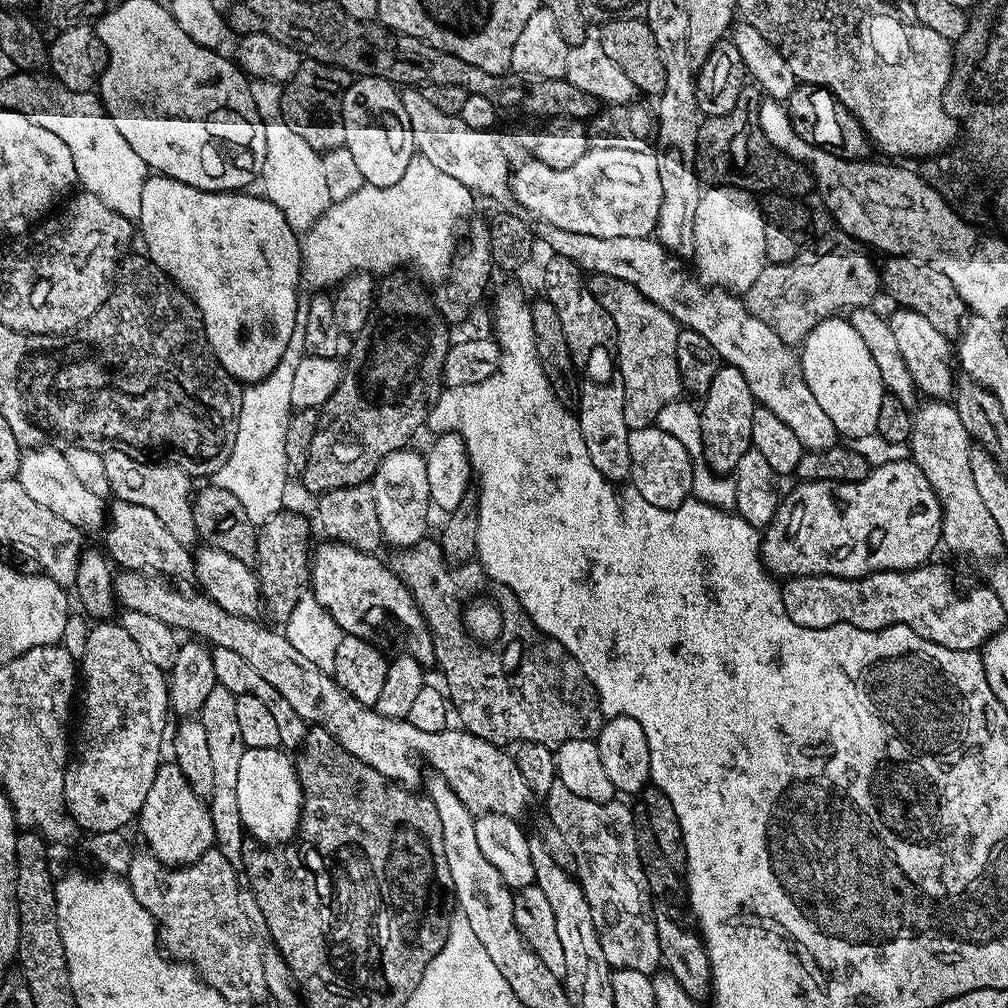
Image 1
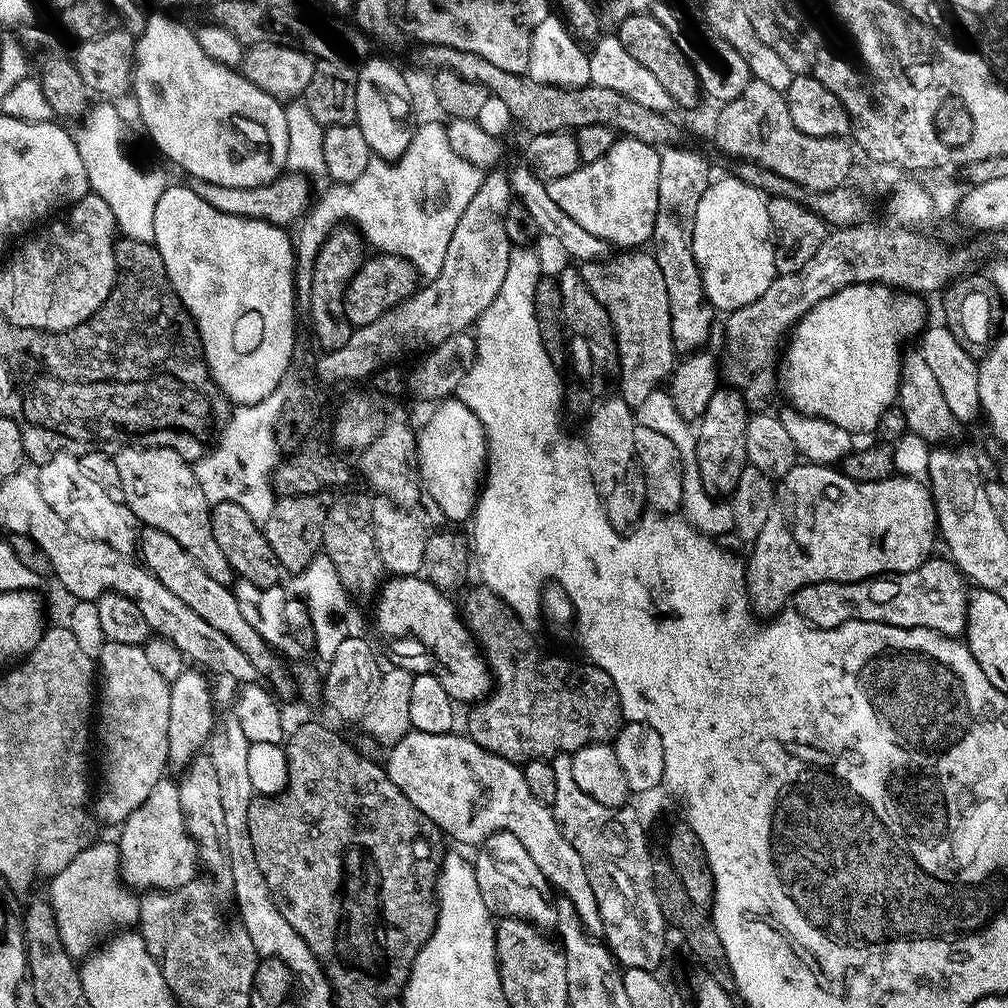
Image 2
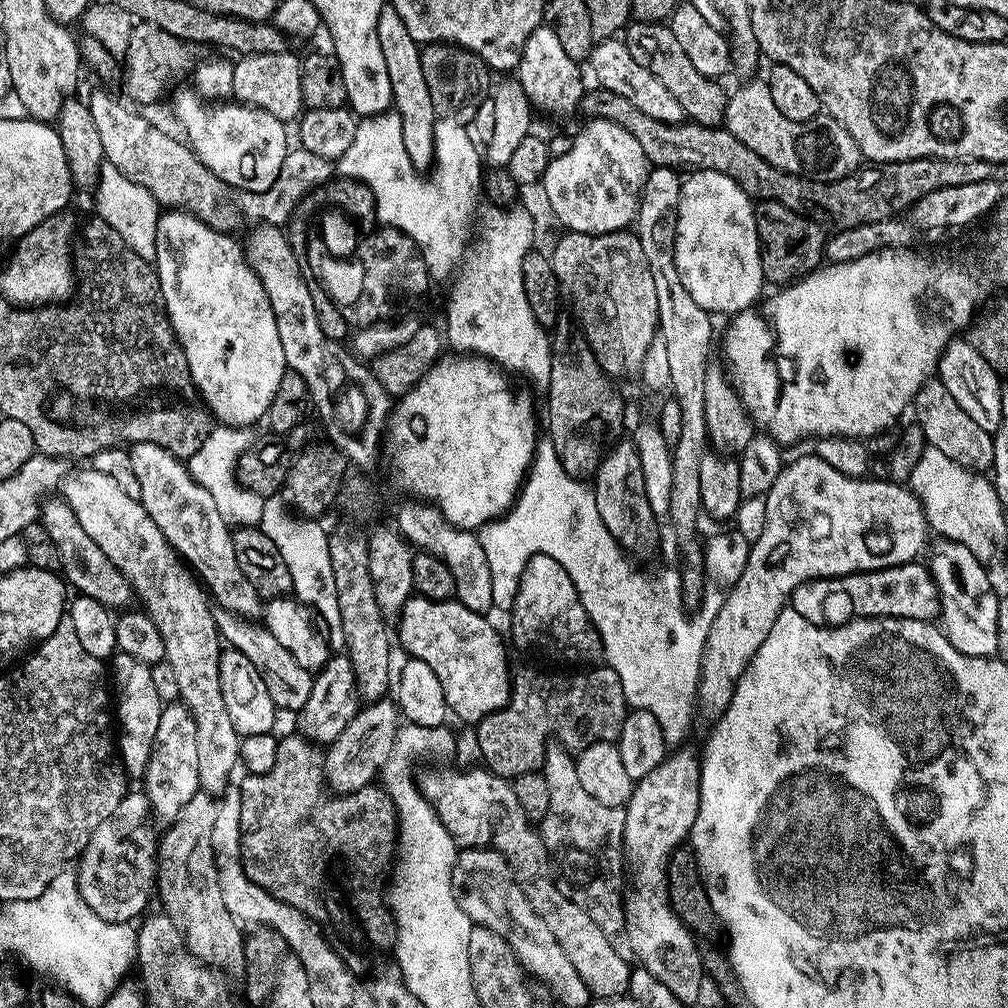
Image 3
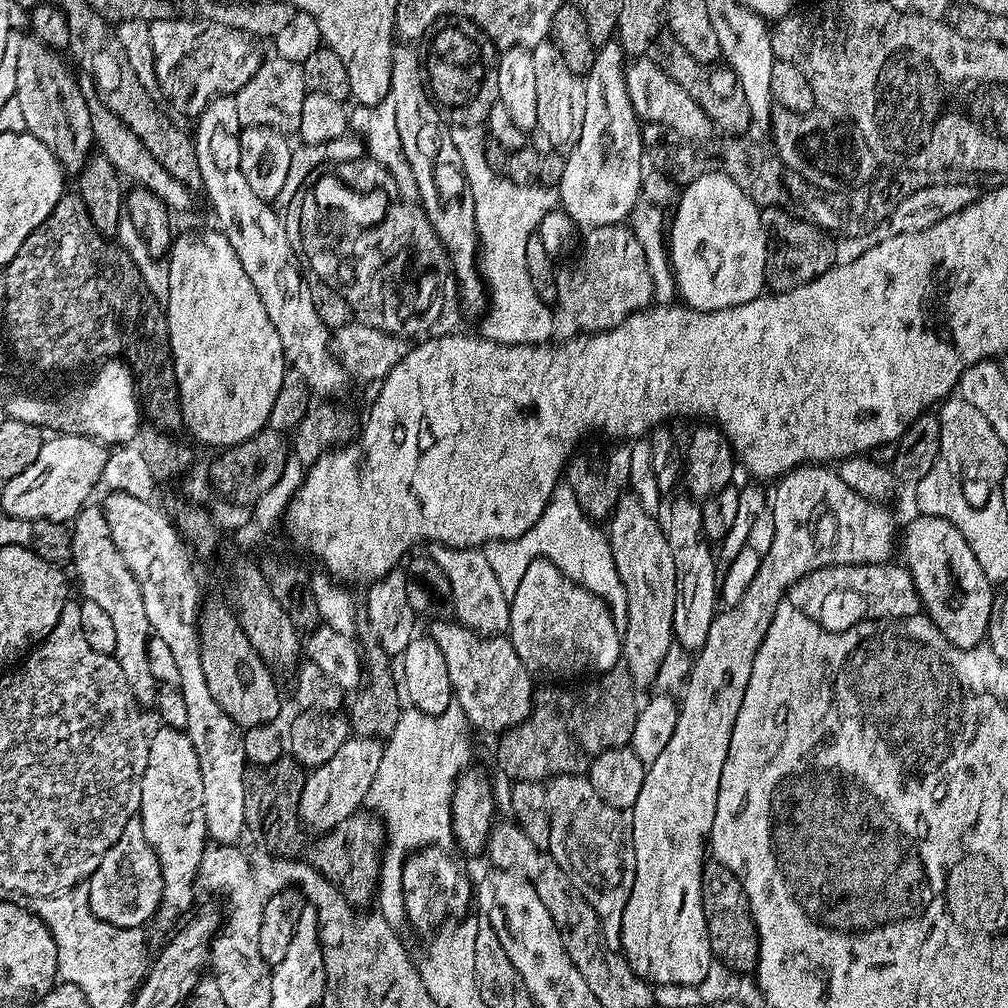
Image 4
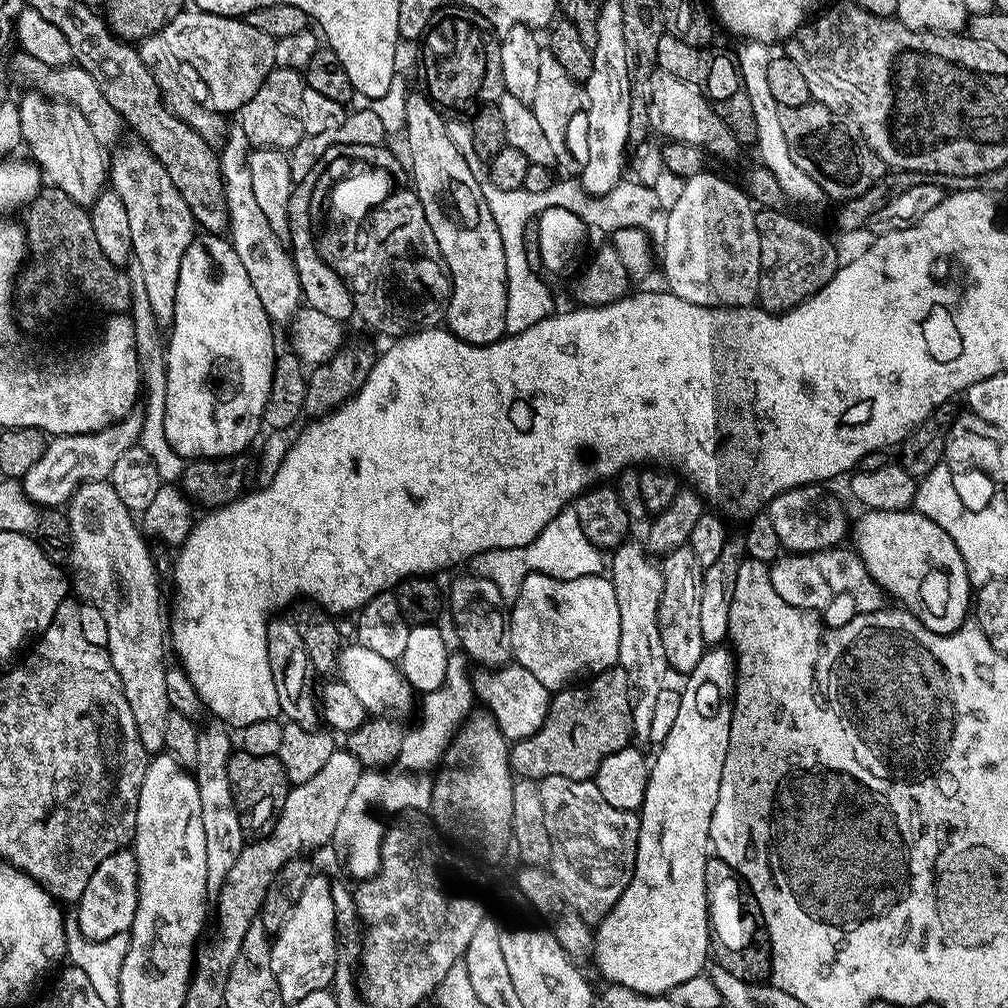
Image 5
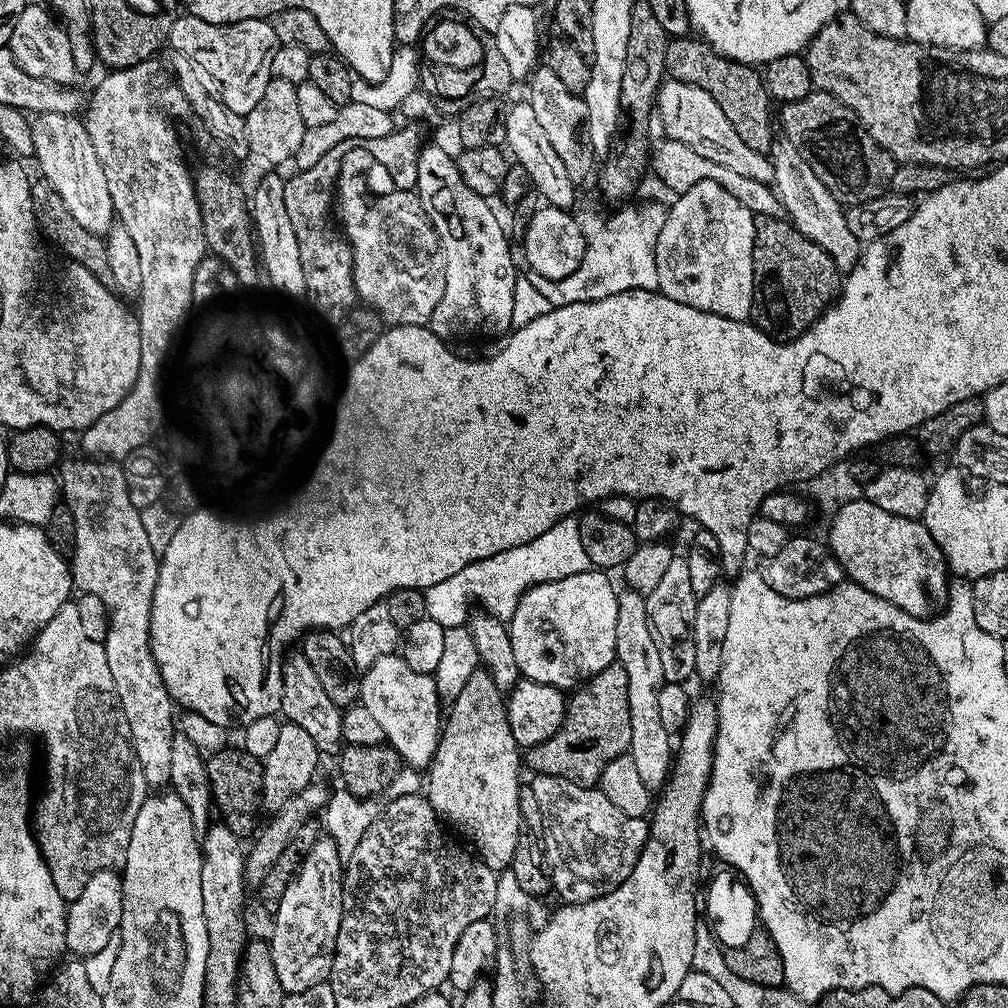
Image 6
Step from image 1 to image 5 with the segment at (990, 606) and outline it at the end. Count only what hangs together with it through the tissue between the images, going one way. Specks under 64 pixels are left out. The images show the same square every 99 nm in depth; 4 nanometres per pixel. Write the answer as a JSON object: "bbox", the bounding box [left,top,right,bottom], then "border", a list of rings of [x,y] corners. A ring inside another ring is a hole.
{"bbox":[768,546,885,628],"border":[[[833,546],[818,552],[792,552],[781,555],[771,561],[768,577],[782,602],[786,602],[791,608],[800,608],[803,612],[822,614],[829,628],[841,628],[845,620],[851,620],[857,613],[878,612],[885,607],[885,593],[881,585],[868,573],[868,567],[860,561],[855,551],[848,549],[847,552],[844,546]]]}

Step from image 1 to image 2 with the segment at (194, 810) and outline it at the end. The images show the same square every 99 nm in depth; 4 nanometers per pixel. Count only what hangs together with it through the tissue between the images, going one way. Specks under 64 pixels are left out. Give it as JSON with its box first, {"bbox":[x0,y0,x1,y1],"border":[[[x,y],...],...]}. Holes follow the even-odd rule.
{"bbox":[119,780,197,892],"border":[[[160,780],[146,800],[119,825],[120,877],[133,890],[165,892],[197,879],[197,843],[187,832],[182,806],[179,805],[178,783],[170,780]]]}

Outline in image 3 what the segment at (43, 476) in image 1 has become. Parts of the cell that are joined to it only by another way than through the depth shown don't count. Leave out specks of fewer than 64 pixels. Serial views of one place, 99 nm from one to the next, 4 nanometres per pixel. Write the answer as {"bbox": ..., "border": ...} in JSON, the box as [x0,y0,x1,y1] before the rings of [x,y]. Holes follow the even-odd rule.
{"bbox":[60,466,241,794],"border":[[[88,466],[86,470],[67,473],[61,480],[60,494],[64,502],[74,510],[79,525],[90,538],[94,539],[106,558],[117,566],[119,572],[131,583],[138,600],[141,600],[143,611],[156,624],[163,636],[167,661],[178,678],[180,700],[191,709],[194,722],[198,726],[198,774],[200,787],[211,794],[220,794],[228,784],[228,775],[240,764],[241,737],[234,730],[234,722],[230,722],[230,710],[226,710],[226,698],[222,696],[220,681],[220,654],[222,641],[217,630],[215,611],[203,585],[189,570],[188,566],[169,546],[168,539],[154,523],[154,518],[146,513],[146,508],[139,500],[132,499],[123,493],[122,486],[113,477],[107,477],[101,471]]]}

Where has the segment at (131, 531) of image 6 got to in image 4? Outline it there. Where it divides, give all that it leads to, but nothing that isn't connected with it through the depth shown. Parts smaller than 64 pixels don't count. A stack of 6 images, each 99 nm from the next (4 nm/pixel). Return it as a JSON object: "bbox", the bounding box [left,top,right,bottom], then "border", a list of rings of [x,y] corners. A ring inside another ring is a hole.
{"bbox":[71,503,157,706],"border":[[[89,503],[76,519],[71,521],[72,559],[71,567],[76,567],[76,580],[80,583],[79,595],[90,602],[98,602],[102,610],[114,625],[115,658],[118,666],[122,666],[122,674],[126,674],[126,682],[130,682],[130,690],[136,703],[141,706],[152,706],[156,703],[157,682],[150,672],[150,658],[147,644],[150,629],[142,602],[142,590],[126,561],[119,554],[118,548],[111,540],[110,526],[107,525],[106,514],[99,503]]]}

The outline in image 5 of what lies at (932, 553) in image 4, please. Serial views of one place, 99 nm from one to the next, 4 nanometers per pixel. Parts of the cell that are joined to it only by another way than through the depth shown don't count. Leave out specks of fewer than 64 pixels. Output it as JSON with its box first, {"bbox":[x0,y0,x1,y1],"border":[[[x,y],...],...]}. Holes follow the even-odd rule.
{"bbox":[854,510,974,636],"border":[[[868,510],[863,514],[856,524],[854,551],[868,567],[868,573],[890,596],[892,591],[893,598],[901,600],[904,603],[901,605],[926,626],[926,630],[943,636],[959,633],[974,604],[974,585],[958,546],[954,546],[954,538],[950,538],[938,522],[915,510]]]}

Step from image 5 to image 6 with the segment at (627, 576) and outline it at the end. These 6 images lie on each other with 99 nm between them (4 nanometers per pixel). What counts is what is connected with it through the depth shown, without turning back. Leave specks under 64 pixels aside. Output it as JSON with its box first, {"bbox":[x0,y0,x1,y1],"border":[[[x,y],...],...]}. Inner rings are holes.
{"bbox":[616,590,674,794],"border":[[[633,590],[621,591],[618,595],[616,660],[626,671],[627,678],[631,728],[628,755],[636,763],[637,772],[640,773],[641,781],[648,792],[656,794],[671,775],[674,742],[672,734],[666,730],[659,715],[658,694],[666,683],[666,678],[662,673],[662,658],[659,657],[656,639],[652,637],[652,625],[648,623],[644,602],[645,597]]]}

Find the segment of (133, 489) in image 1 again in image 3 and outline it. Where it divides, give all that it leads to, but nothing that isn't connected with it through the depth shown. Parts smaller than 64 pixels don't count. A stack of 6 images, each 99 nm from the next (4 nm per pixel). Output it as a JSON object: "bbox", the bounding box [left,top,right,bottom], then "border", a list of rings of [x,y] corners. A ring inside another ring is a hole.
{"bbox":[128,442,262,621],"border":[[[150,442],[131,445],[128,457],[130,466],[134,468],[134,478],[138,478],[139,502],[154,518],[155,525],[168,539],[176,555],[202,581],[207,595],[219,607],[248,620],[259,621],[262,593],[250,578],[246,578],[240,556],[234,554],[233,529],[218,514],[217,503],[209,491],[191,477],[187,463],[170,454],[170,450]]]}

